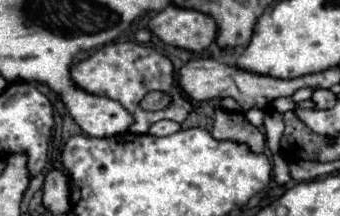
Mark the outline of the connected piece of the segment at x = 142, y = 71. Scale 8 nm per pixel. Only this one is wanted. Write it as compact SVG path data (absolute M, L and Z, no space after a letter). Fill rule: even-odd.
M137 42L105 44L93 56L89 56L87 60L79 62L77 66L73 66L71 68L71 78L73 78L75 86L85 90L87 94L107 96L111 100L121 102L135 118L135 124L131 126L133 134L147 134L149 126L153 122L157 122L157 120L163 120L163 118L175 120L175 122L183 122L187 118L187 114L191 112L189 100L185 100L185 96L181 94L181 90L173 82L173 64L171 64L171 60L165 58L163 54L155 52L153 48L141 46ZM155 90L161 90L161 92L171 96L169 108L163 108L159 112L141 110L139 102L143 100L143 96L149 94L149 92L155 92Z

